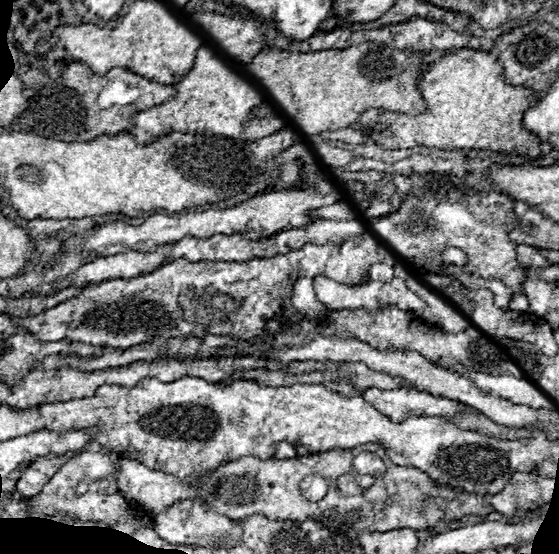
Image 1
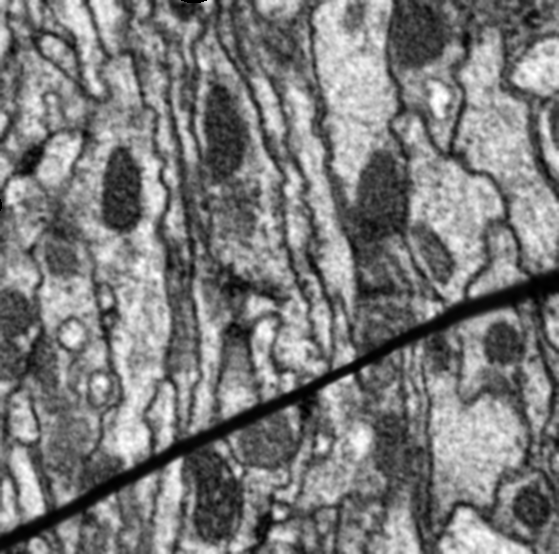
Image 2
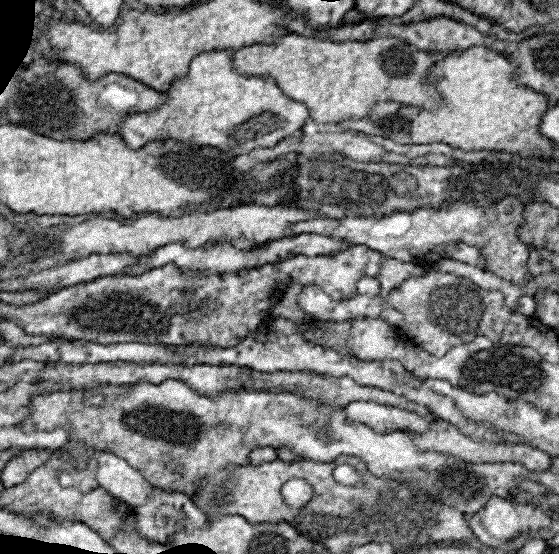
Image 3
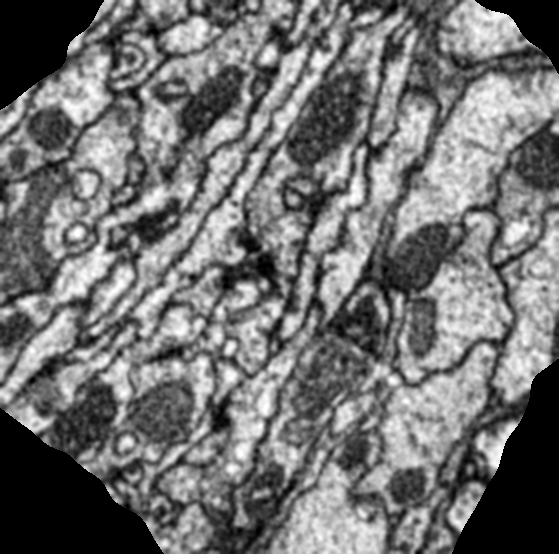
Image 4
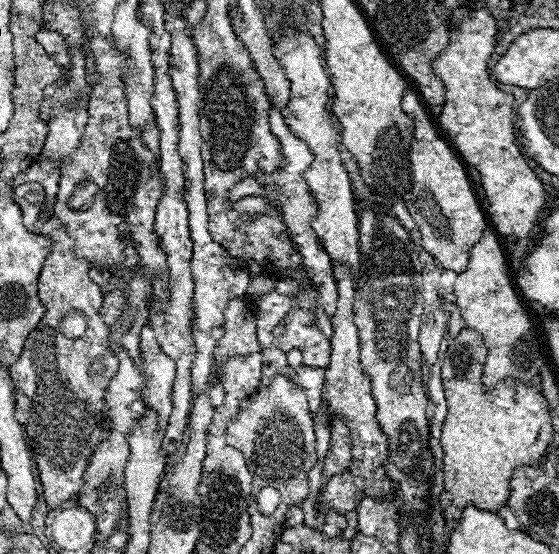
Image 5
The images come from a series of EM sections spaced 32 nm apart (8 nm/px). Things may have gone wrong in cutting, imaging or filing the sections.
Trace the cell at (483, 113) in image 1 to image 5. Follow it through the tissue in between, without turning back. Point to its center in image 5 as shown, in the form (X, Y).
(488, 433)

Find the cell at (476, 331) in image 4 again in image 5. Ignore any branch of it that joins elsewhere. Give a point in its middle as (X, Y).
(450, 171)

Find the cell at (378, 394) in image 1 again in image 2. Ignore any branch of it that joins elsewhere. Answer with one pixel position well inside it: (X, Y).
(162, 415)

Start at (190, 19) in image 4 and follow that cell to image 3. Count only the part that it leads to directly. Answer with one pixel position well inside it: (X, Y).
(115, 474)

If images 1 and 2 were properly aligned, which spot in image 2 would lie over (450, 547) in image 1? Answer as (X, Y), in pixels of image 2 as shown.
(22, 479)

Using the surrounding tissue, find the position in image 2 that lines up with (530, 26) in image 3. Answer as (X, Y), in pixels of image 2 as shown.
(558, 480)

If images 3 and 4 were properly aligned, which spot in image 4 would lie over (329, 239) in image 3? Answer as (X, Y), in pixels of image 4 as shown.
(287, 339)

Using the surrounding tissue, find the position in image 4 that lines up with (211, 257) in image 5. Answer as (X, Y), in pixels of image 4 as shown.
(230, 218)

